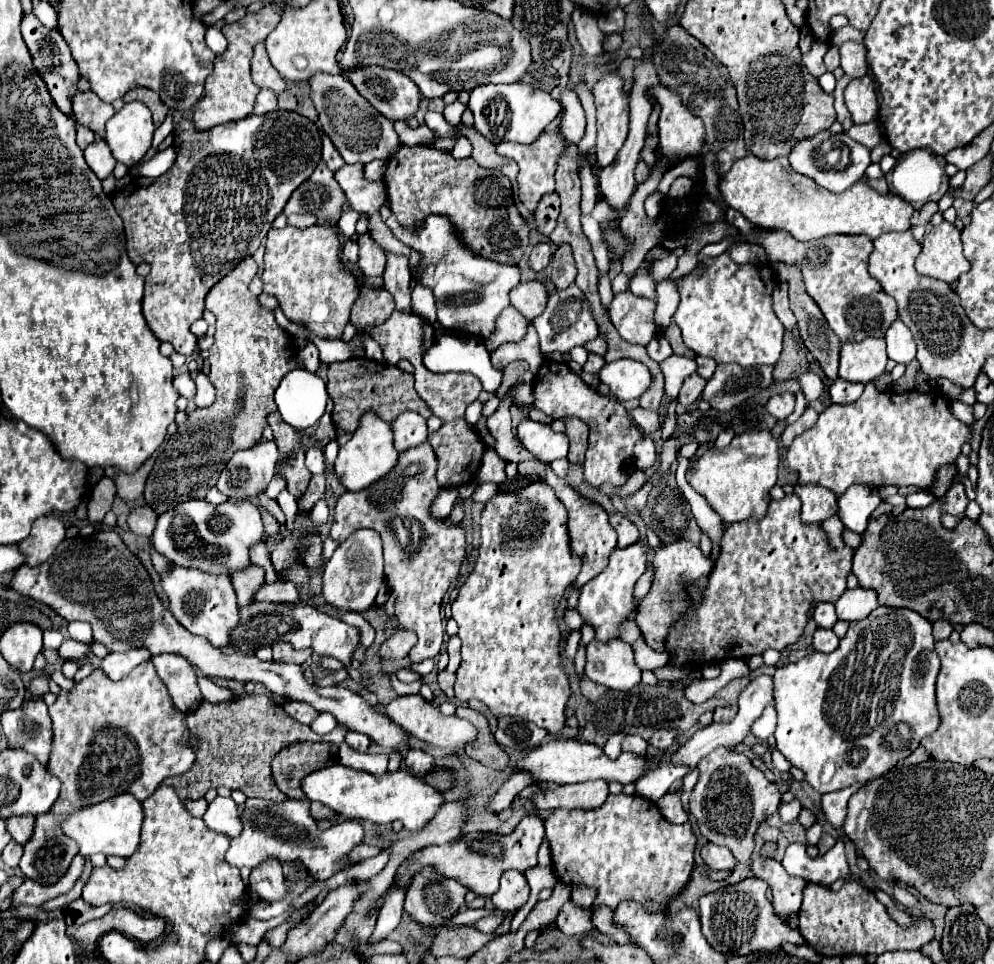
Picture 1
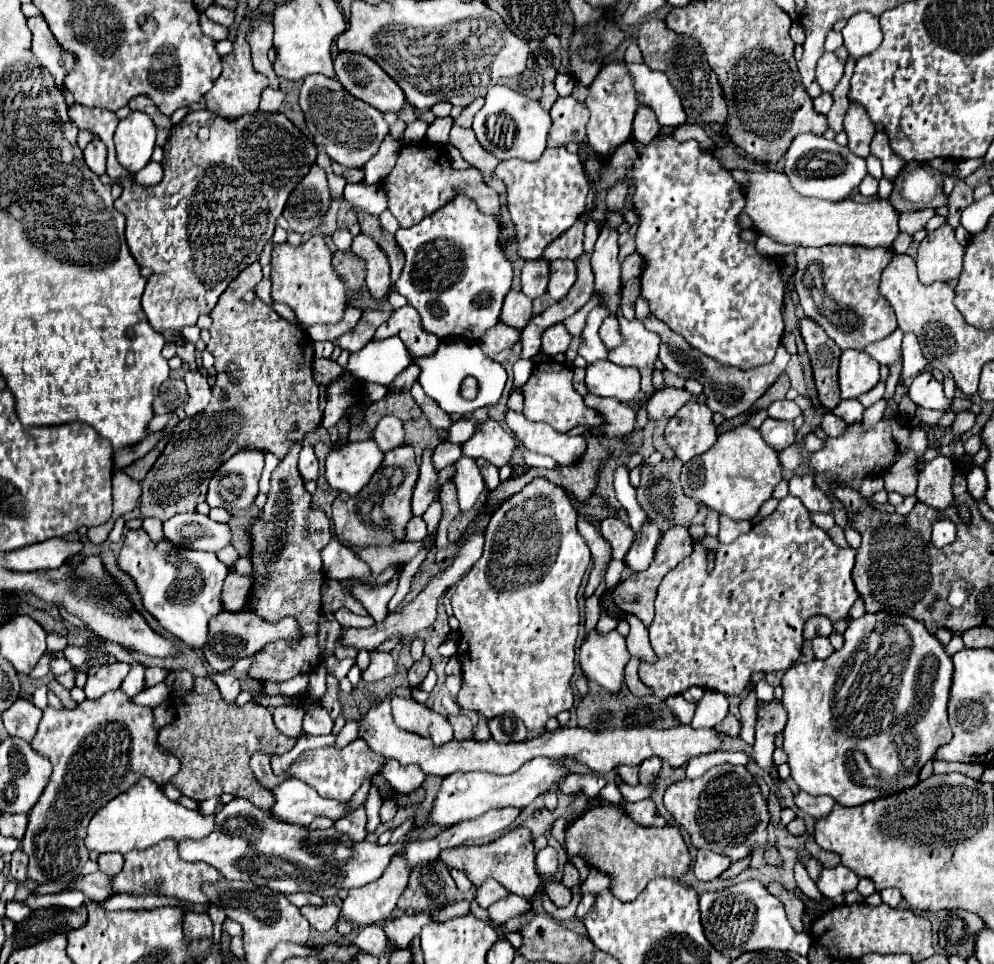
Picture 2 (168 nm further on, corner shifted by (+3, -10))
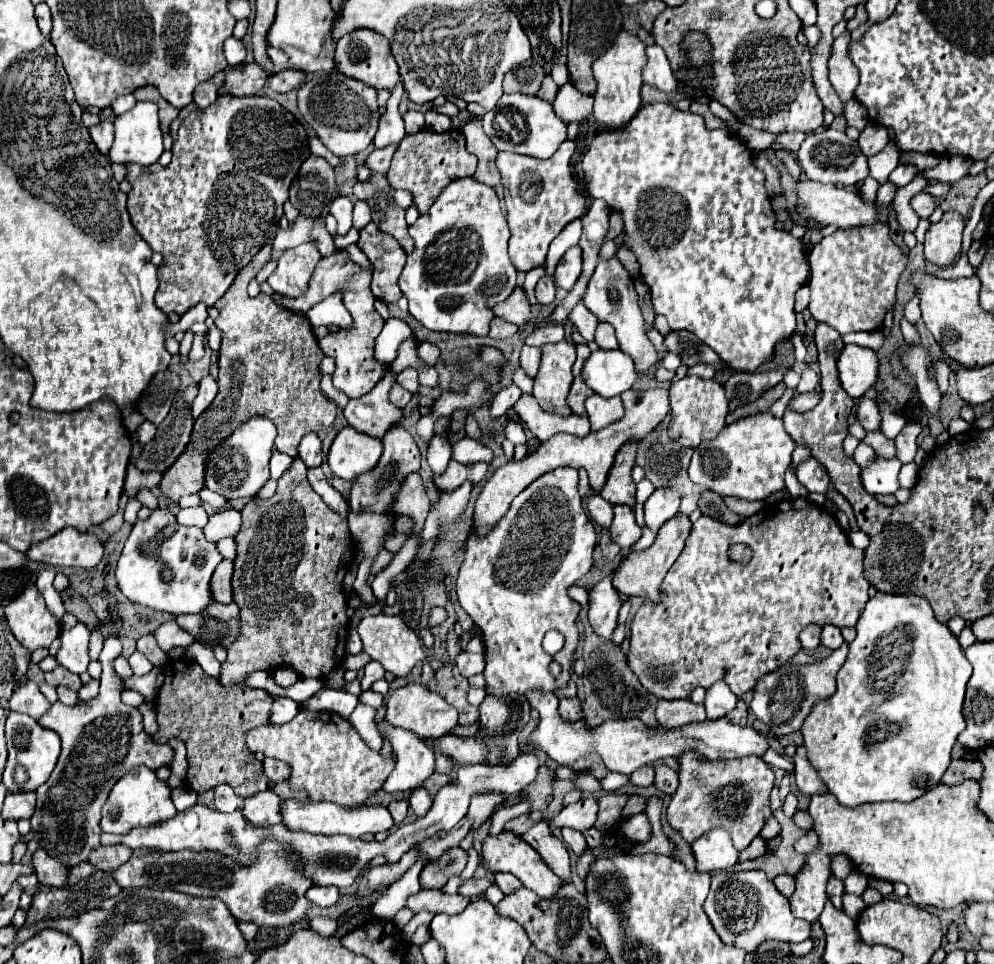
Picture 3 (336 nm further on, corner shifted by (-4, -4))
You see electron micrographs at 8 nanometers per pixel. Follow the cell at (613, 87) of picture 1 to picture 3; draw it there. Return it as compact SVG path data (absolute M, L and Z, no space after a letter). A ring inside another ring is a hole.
M626 30L618 32L612 46L594 60L592 72L598 82L598 90L594 94L594 118L604 128L622 128L630 118L640 110L640 86L642 86L642 68L644 68L644 42L638 40L636 34Z

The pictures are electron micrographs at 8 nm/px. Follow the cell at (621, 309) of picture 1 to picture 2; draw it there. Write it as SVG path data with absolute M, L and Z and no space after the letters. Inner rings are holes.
M613 314L613 316L607 316L607 318L603 320L603 324L601 324L601 328L599 328L599 336L601 336L603 344L605 344L609 350L613 350L613 348L617 348L619 344L623 344L619 320L617 320L615 314Z

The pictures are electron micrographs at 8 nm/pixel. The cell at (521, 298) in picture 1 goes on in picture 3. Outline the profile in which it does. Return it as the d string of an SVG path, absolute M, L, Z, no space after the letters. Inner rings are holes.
M516 288L504 302L496 304L494 314L498 318L504 318L504 320L516 324L516 326L526 324L526 320L530 316L530 304L528 304L528 298L526 298L524 290Z

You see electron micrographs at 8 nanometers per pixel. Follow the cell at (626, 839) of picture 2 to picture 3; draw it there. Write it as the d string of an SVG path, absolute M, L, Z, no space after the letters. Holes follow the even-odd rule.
M646 814L630 816L630 818L622 820L622 824L620 824L618 828L620 828L620 832L622 832L628 840L632 840L632 842L636 842L636 844L646 842L646 840L650 838L650 822L648 822Z

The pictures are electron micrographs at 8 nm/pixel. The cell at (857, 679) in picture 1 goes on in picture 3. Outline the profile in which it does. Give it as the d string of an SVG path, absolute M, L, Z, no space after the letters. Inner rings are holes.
M876 592L856 624L856 638L838 672L838 690L832 698L816 702L802 726L808 760L842 806L866 802L912 802L938 786L950 766L952 746L966 728L962 702L972 664L958 638L934 618L932 606L922 596Z

